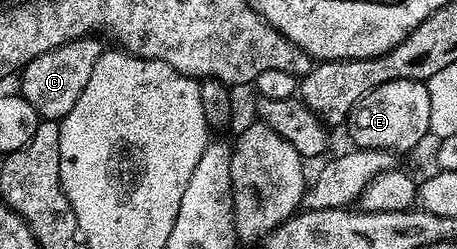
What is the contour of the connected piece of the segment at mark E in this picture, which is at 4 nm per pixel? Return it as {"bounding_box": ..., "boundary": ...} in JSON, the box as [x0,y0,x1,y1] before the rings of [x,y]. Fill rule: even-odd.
{"bounding_box":[345,79,431,153],"boundary":[[[390,79],[388,83],[374,87],[355,104],[345,120],[346,127],[356,148],[368,147],[392,153],[413,150],[423,138],[428,138],[431,129],[426,82],[418,79]]]}

